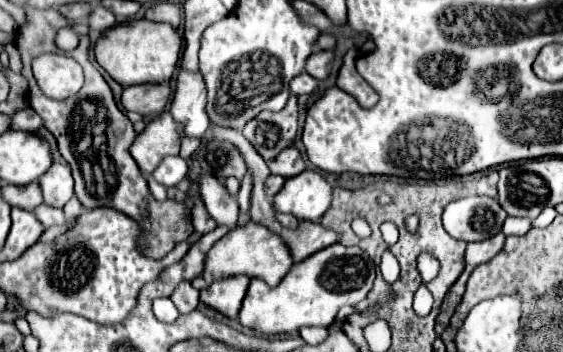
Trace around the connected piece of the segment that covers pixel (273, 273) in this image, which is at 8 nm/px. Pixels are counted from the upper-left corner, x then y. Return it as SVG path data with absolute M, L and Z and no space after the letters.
M247 222L245 226L237 226L235 230L231 230L229 234L225 234L221 240L213 244L213 248L205 256L203 272L195 280L191 280L191 284L193 288L203 290L205 286L213 284L219 278L249 276L249 278L261 278L267 286L277 286L291 266L293 266L293 260L285 242L265 226Z

